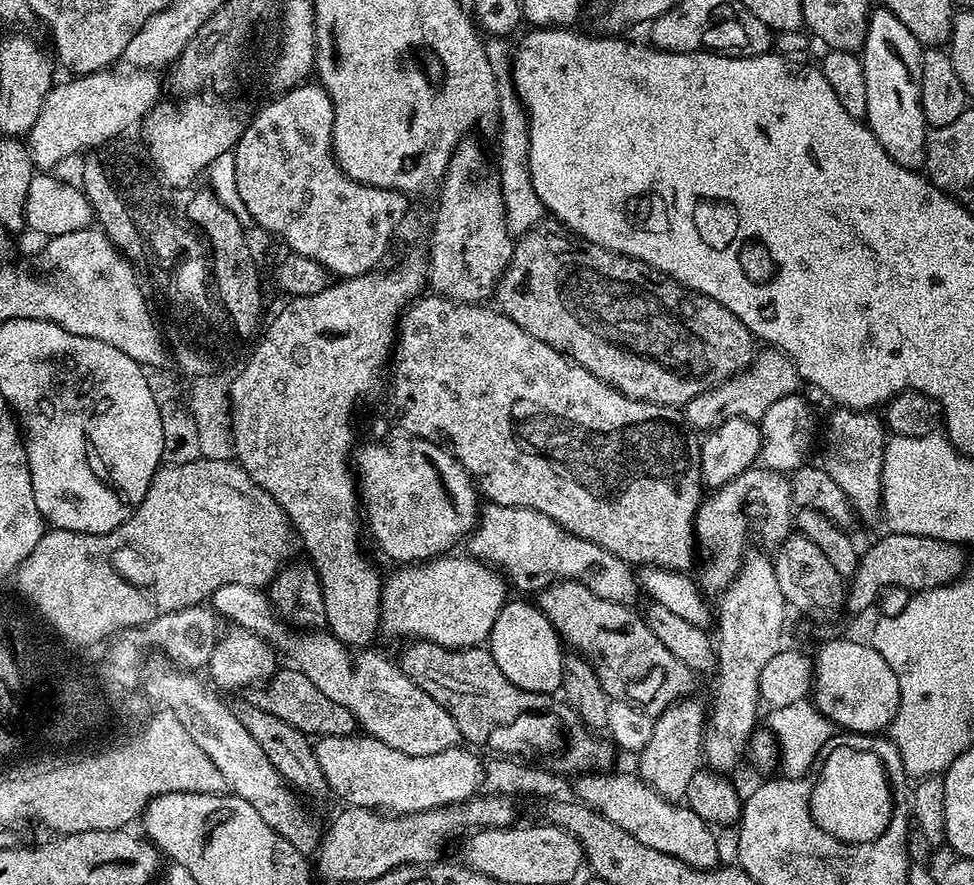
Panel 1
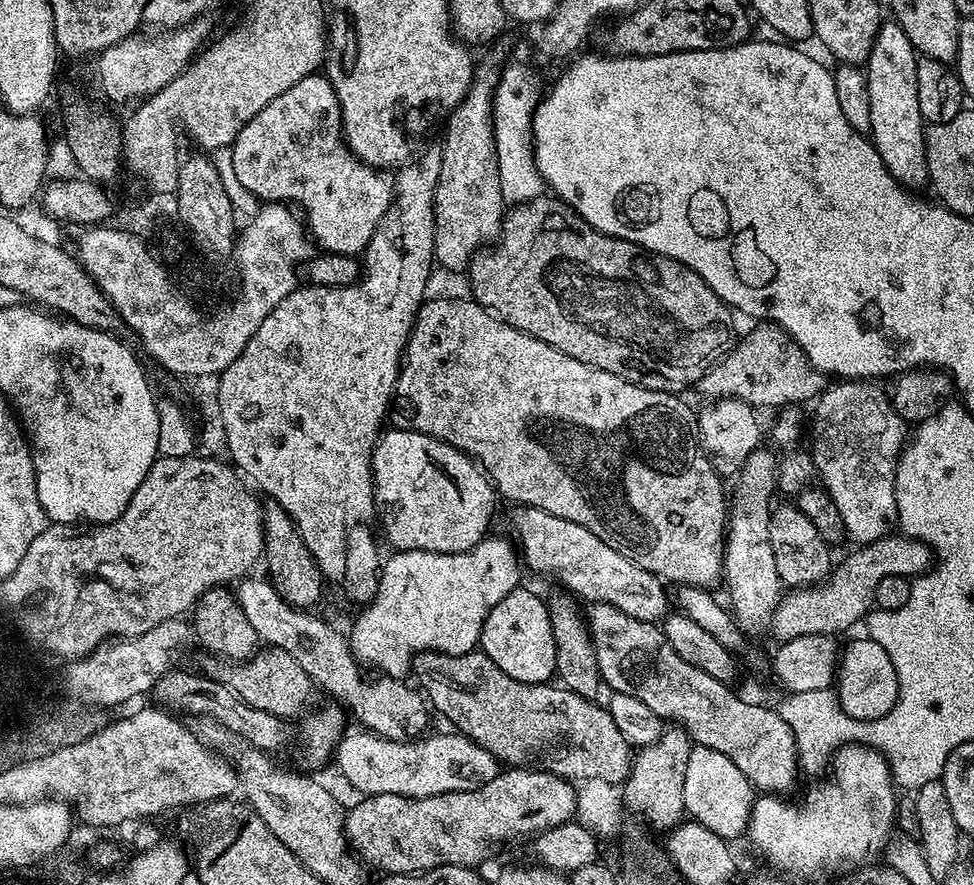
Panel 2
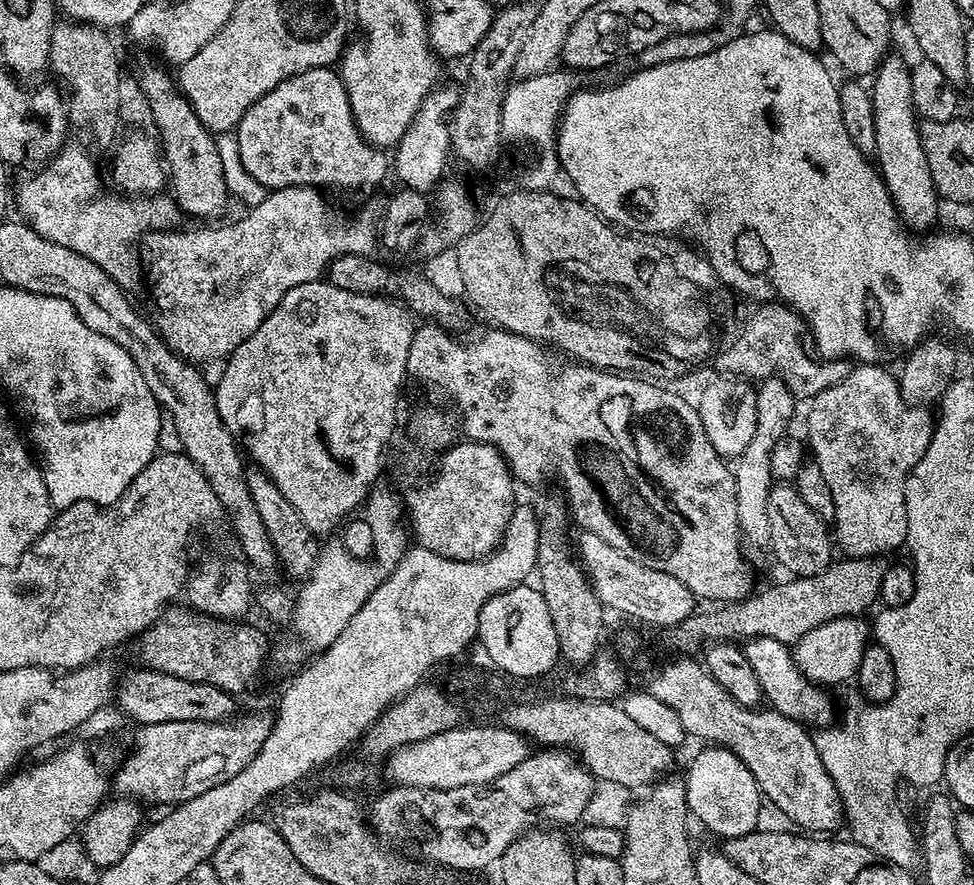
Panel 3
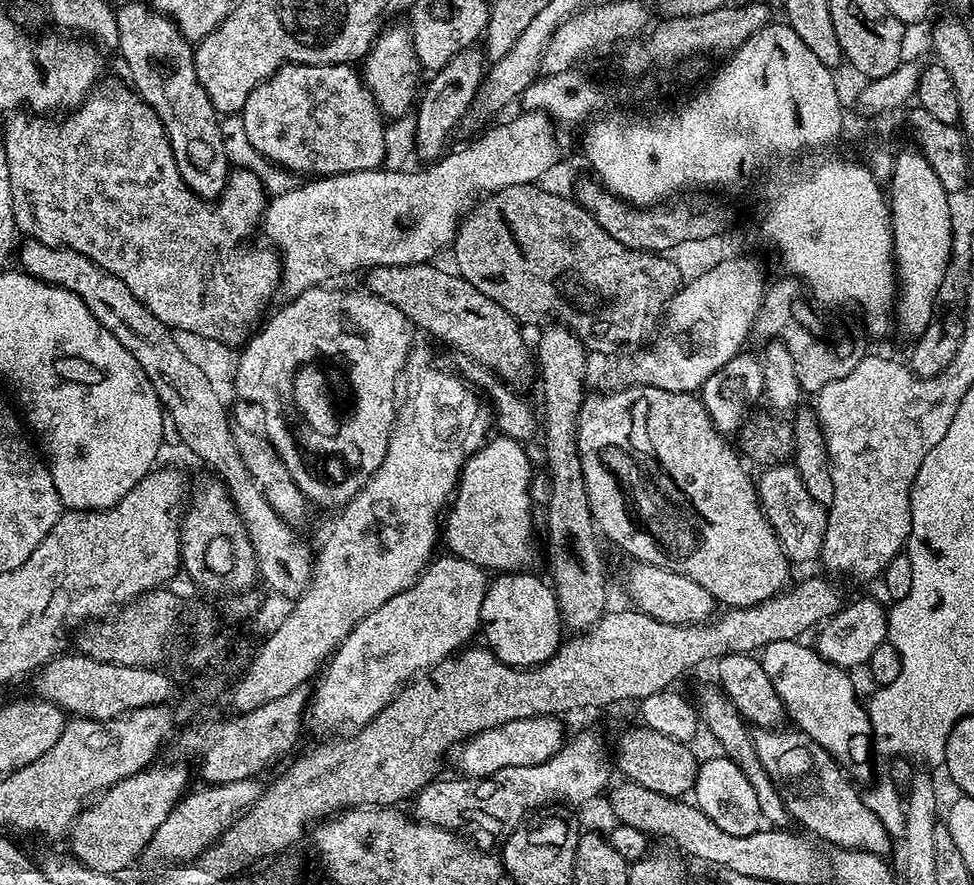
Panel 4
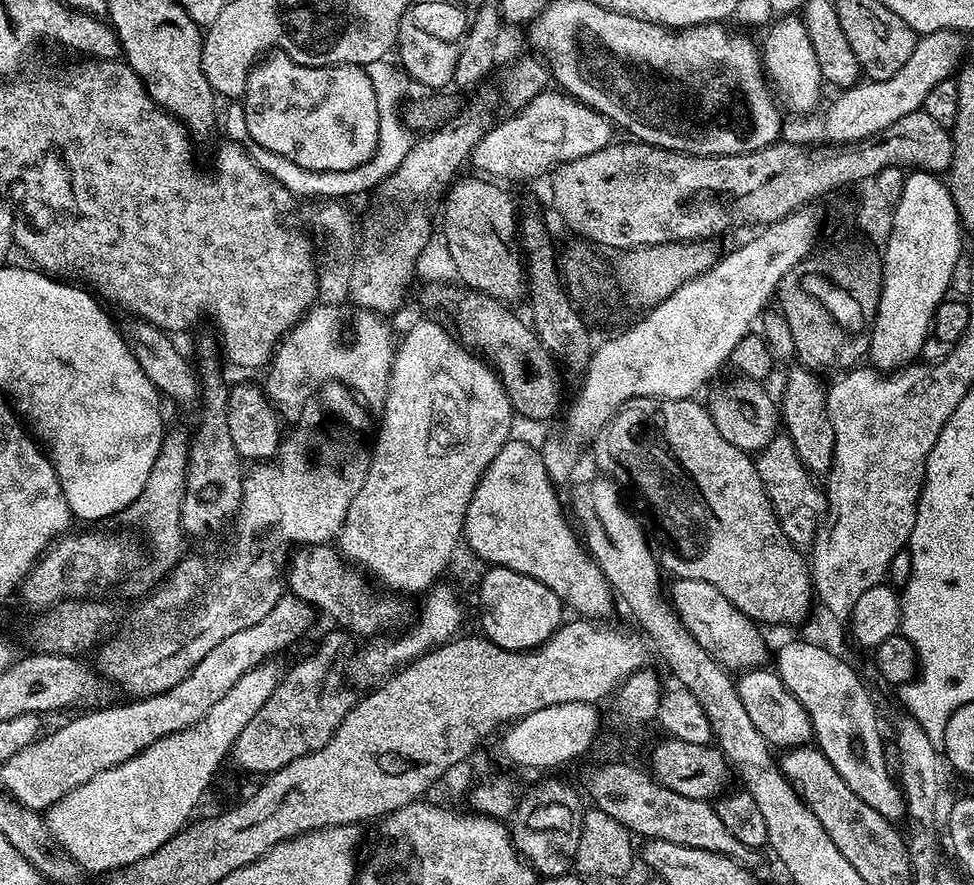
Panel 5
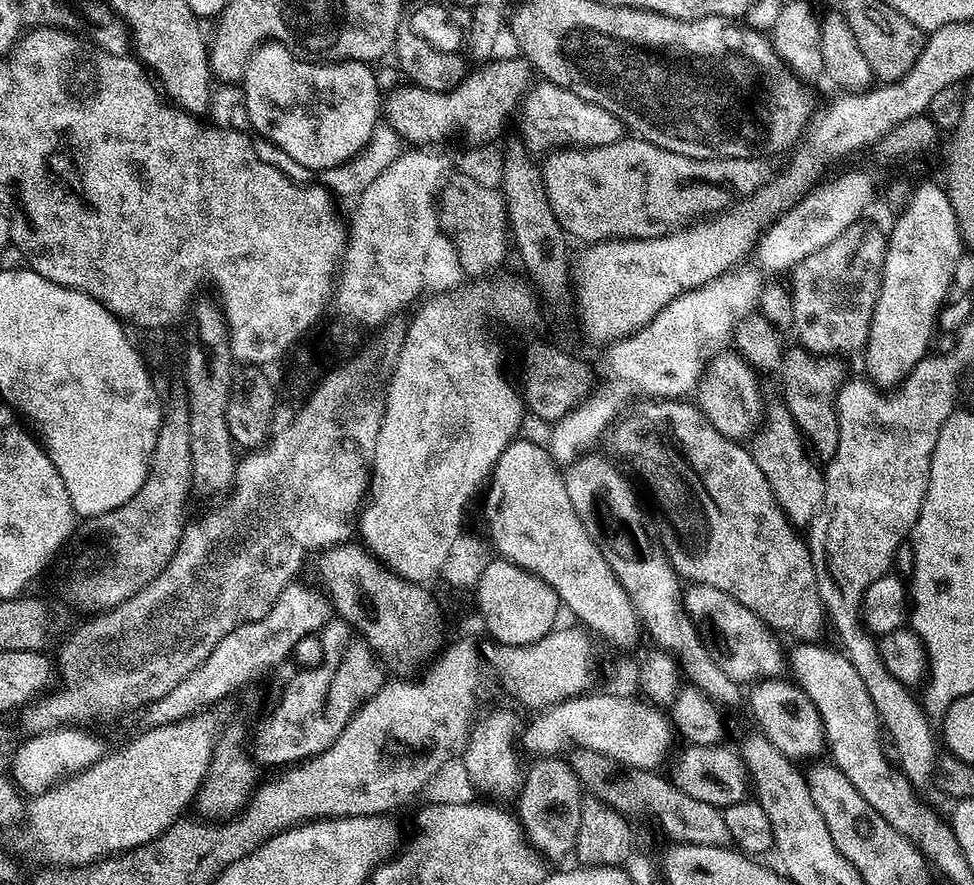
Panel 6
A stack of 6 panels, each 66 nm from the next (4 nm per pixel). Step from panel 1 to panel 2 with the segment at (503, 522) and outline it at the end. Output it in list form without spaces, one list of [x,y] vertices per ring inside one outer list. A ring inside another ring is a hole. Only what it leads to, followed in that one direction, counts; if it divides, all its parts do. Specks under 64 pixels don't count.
[[[520,506],[515,511],[516,517],[512,520],[516,527],[514,540],[527,571],[529,568],[532,572],[553,576],[566,584],[581,601],[609,604],[622,610],[622,614],[630,614],[630,618],[660,622],[669,615],[670,596],[664,593],[665,581],[652,572],[642,570],[631,555],[628,557],[615,552],[603,535],[591,533],[584,524],[558,518],[541,508]]]

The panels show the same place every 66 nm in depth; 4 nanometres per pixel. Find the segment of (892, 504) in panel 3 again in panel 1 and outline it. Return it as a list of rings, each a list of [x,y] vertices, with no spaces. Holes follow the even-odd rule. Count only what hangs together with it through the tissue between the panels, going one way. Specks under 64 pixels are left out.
[[[837,407],[836,413],[828,420],[828,429],[824,432],[824,460],[822,467],[838,486],[850,498],[853,513],[864,520],[872,520],[882,512],[882,462],[884,461],[884,445],[886,443],[886,425],[879,415],[872,410]]]

